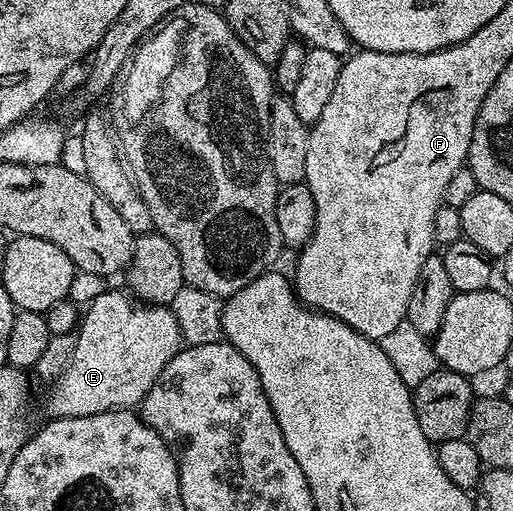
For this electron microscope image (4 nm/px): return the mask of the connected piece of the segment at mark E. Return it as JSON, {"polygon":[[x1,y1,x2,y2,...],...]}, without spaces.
{"polygon":[[128,290,122,291,105,291,102,295,97,295,89,303,89,308,84,308,83,314,79,319,79,330,77,334,77,344,75,345,74,357,71,363,61,376,48,389,49,391,49,415,53,417,91,417,98,415,104,411,124,411,126,409,136,408,144,401,146,393,151,389,151,385,155,385,155,381,159,377,159,373,163,373,163,369,167,365,167,361,171,361,171,357,175,357,175,353,180,351,183,342,180,333,180,327,177,324,176,317,168,306,154,305,151,303,143,303,136,297,131,297]]}

